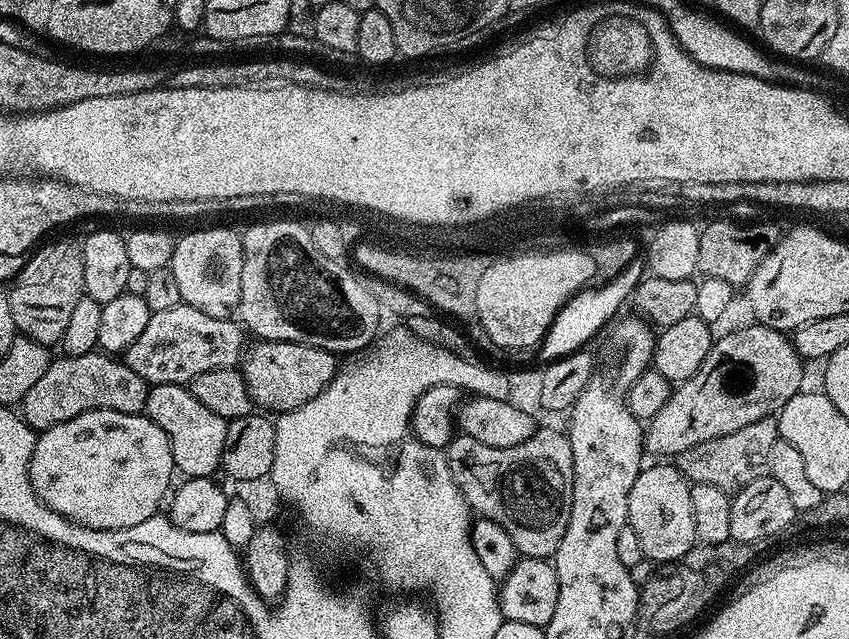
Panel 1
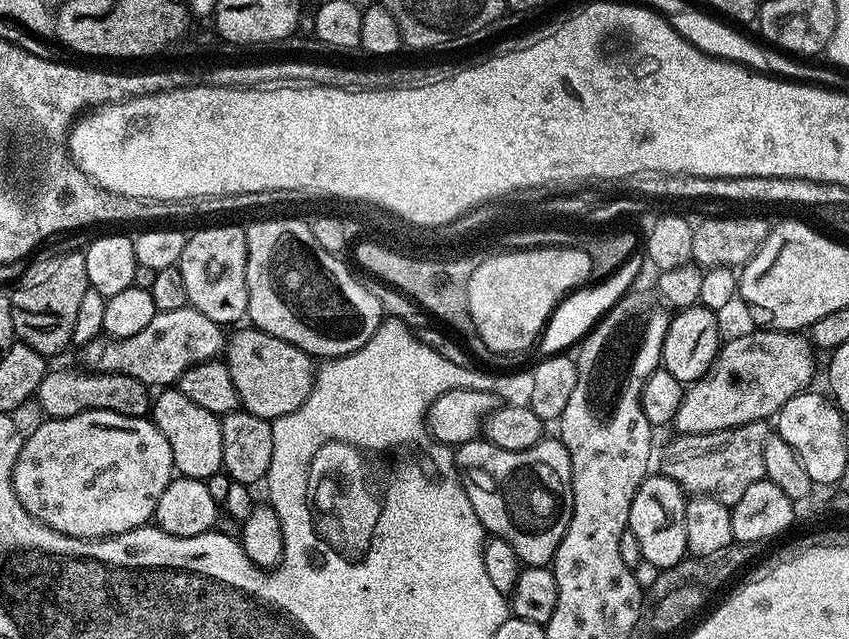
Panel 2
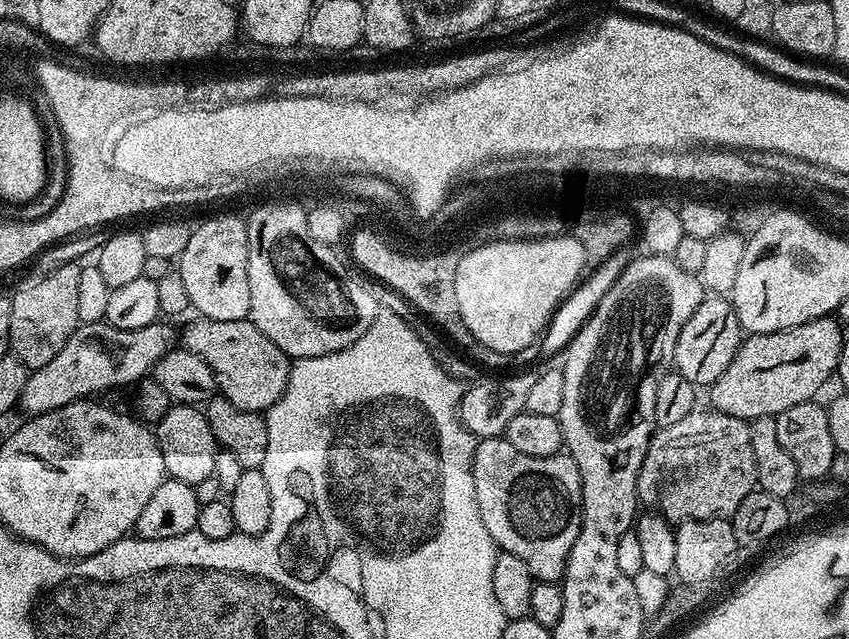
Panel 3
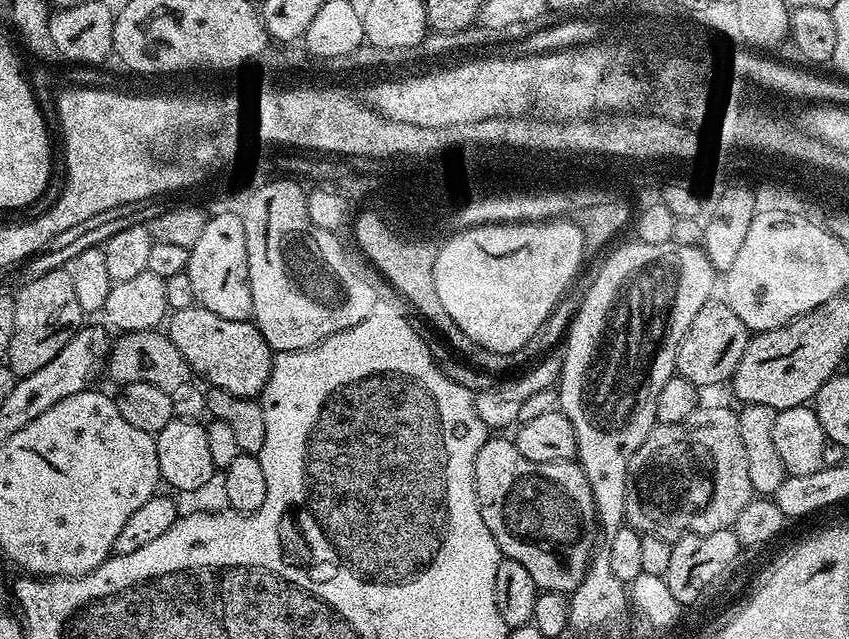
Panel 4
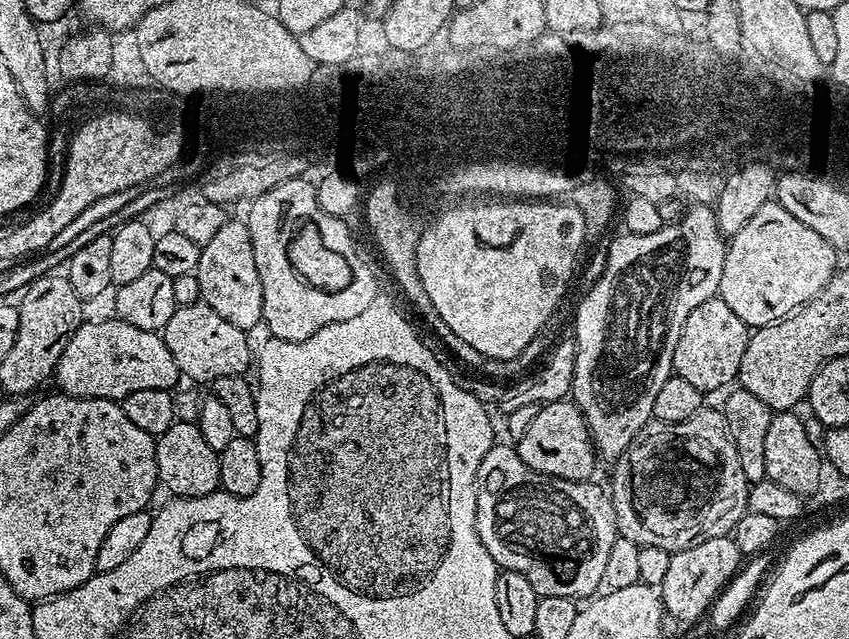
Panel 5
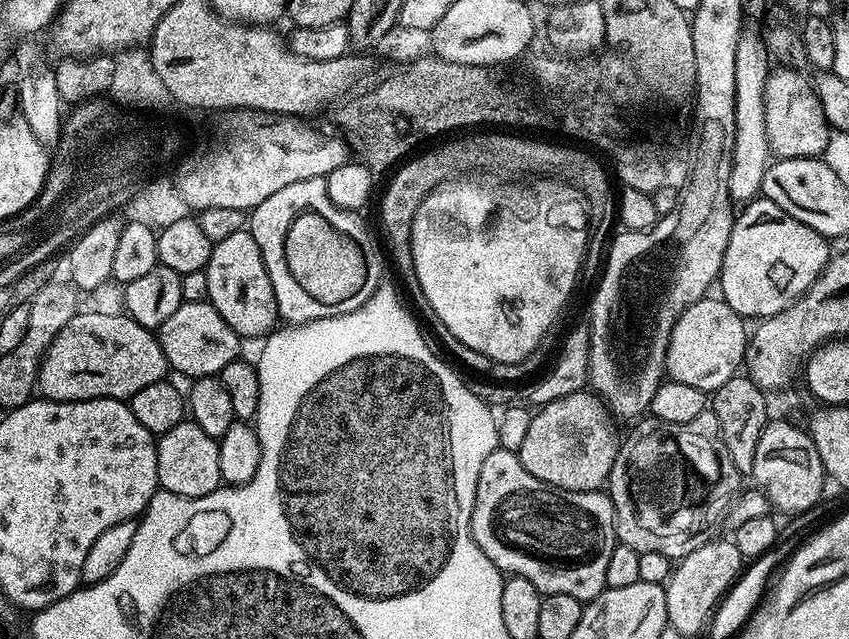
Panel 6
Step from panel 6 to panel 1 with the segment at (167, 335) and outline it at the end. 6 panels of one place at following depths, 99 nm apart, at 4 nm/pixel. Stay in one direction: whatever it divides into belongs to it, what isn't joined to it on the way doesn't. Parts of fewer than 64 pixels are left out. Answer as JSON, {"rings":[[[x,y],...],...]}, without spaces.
{"rings":[[[257,339],[255,343],[256,345],[253,348],[251,345],[242,357],[242,371],[252,395],[253,405],[257,409],[267,410],[272,414],[294,410],[310,402],[310,398],[322,394],[322,390],[328,387],[328,383],[337,374],[338,356],[335,352],[281,340]]]}

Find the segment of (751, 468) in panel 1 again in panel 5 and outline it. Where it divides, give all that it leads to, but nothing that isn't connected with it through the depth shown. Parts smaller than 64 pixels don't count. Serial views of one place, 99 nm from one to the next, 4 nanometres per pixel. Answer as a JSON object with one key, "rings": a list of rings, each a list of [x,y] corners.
{"rings":[[[711,406],[698,409],[694,415],[686,418],[686,422],[674,422],[671,424],[670,422],[662,422],[655,418],[649,420],[646,426],[642,426],[642,430],[638,430],[634,442],[630,442],[630,446],[626,446],[626,450],[614,461],[614,465],[611,468],[613,470],[610,495],[612,497],[612,505],[614,506],[614,514],[616,515],[617,533],[630,538],[630,542],[640,545],[641,548],[659,546],[661,550],[666,550],[667,552],[681,552],[698,542],[706,542],[710,538],[729,535],[735,529],[736,523],[748,511],[748,489],[750,485],[746,474],[742,474],[742,462],[738,462],[738,450],[728,433],[723,411],[716,409],[715,412]]]}

